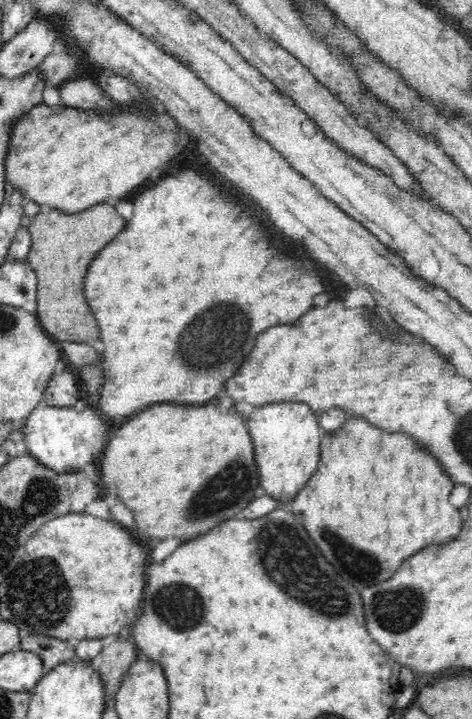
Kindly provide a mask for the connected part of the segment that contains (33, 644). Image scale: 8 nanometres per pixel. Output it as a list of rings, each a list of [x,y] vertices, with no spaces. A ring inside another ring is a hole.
[[[27,634],[21,638],[21,648],[34,651],[44,659],[44,674],[55,666],[74,659],[77,640],[61,639],[44,634]]]

